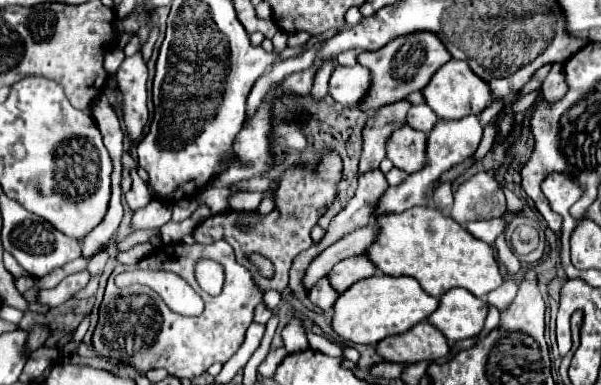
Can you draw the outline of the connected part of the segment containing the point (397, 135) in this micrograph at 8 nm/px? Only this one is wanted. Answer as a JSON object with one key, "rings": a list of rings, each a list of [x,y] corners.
{"rings":[[[402,126],[392,132],[392,136],[386,142],[386,158],[404,172],[416,172],[420,166],[424,166],[426,154],[426,134],[412,130],[410,126]]]}

